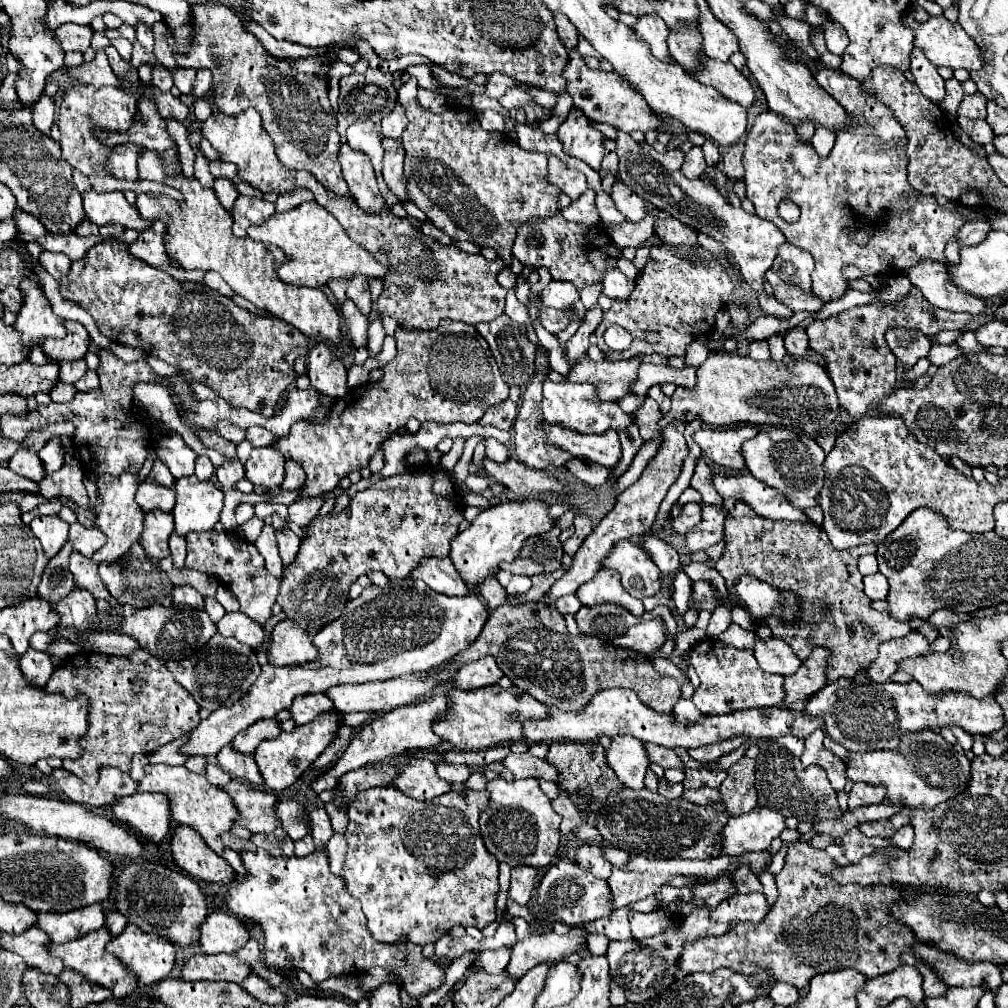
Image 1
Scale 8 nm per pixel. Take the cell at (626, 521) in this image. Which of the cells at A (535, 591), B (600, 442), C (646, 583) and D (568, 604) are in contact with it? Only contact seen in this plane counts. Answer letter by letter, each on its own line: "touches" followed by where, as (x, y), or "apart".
A: touches (553, 583)
B: apart
C: touches (612, 548)
D: touches (564, 595)

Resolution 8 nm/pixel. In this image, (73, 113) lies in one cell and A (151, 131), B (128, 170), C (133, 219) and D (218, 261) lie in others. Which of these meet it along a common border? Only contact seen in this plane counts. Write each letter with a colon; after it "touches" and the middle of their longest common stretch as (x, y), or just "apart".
A: touches (115, 131)
B: touches (114, 176)
C: touches (105, 191)
D: touches (162, 193)

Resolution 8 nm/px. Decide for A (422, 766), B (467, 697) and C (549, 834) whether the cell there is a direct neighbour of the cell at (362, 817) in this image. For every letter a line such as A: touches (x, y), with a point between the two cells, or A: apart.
A: touches (416, 798)
B: apart
C: touches (479, 828)

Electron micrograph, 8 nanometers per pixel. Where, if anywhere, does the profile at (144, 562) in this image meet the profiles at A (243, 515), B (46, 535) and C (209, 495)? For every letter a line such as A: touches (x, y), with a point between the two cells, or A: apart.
A: apart
B: apart
C: apart

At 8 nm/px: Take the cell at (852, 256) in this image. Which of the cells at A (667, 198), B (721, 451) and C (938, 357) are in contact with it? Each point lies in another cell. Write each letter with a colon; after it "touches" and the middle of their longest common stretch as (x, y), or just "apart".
A: touches (774, 223)
B: apart
C: apart

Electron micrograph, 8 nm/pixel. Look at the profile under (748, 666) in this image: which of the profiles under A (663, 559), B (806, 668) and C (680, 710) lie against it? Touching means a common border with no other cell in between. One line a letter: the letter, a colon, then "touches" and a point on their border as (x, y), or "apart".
A: apart
B: touches (782, 688)
C: touches (697, 707)

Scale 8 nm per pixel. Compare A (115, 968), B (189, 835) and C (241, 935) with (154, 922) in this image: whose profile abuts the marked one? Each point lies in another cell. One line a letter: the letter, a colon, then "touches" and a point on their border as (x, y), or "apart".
A: apart
B: touches (188, 875)
C: touches (201, 925)

